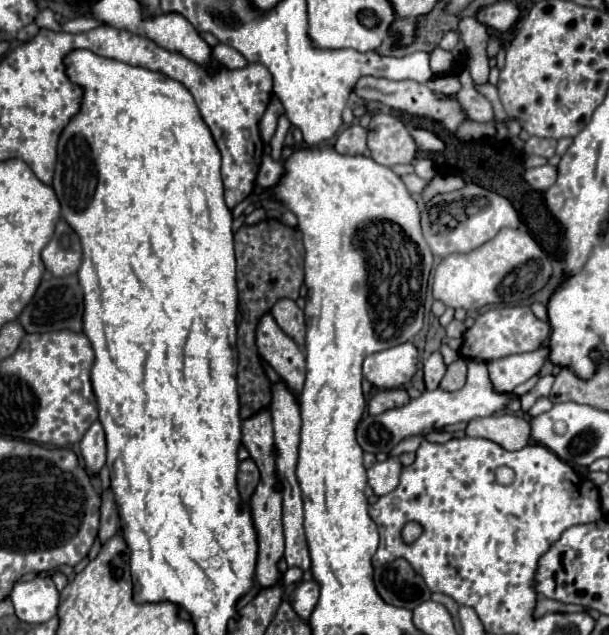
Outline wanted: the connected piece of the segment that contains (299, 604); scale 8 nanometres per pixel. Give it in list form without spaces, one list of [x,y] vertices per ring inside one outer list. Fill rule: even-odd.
[[[303,581],[295,587],[295,591],[291,593],[291,603],[293,603],[293,609],[299,613],[299,617],[303,619],[309,619],[309,615],[313,613],[315,605],[317,605],[317,599],[319,599],[319,583],[317,581]]]

